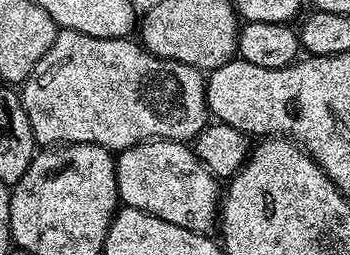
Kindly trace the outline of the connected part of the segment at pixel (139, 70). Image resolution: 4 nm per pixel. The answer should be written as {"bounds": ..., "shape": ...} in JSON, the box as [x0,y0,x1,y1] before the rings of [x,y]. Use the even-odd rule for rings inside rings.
{"bounds":[22,29,210,153],"shape":[[[60,29],[54,37],[54,45],[46,49],[42,61],[34,65],[30,77],[24,80],[22,98],[26,117],[41,148],[89,143],[119,153],[149,139],[195,140],[210,119],[204,99],[205,82],[198,68],[152,55],[131,38],[86,37],[86,33]]]}

